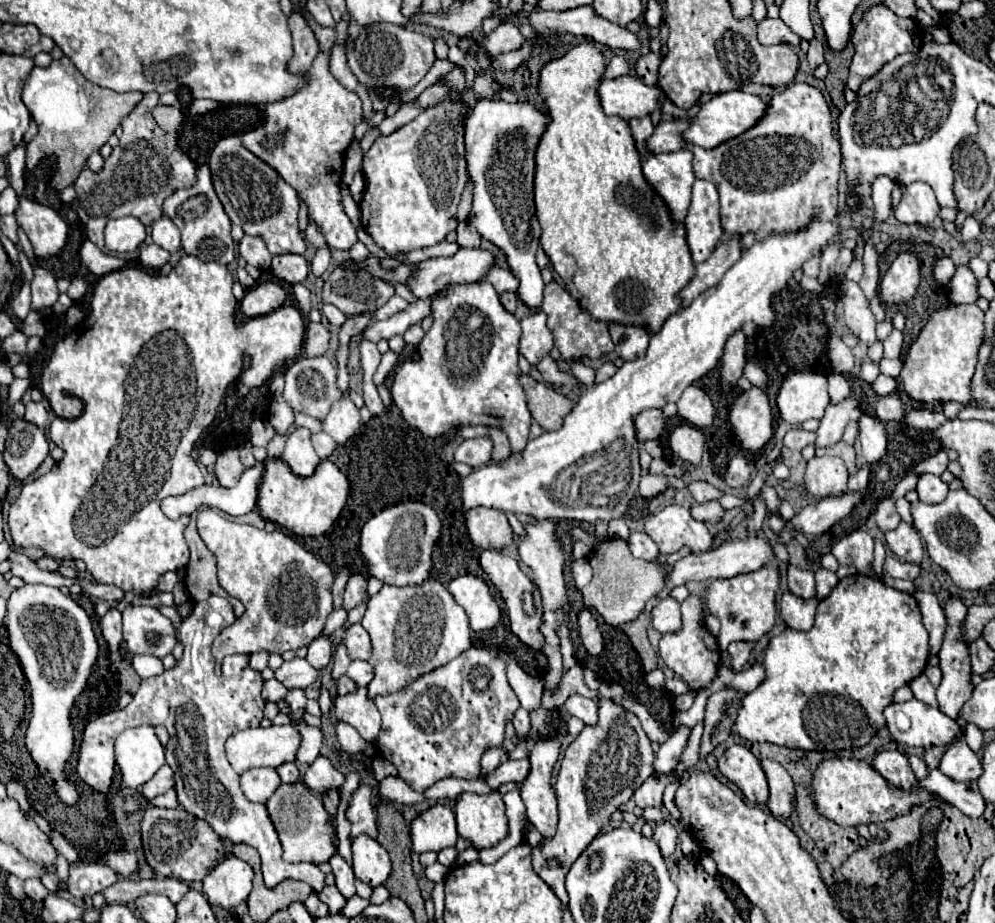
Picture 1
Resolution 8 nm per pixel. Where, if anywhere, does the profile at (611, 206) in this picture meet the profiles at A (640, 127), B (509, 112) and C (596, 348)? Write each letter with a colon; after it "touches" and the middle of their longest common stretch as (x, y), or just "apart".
A: touches (634, 141)
B: touches (534, 174)
C: touches (584, 308)

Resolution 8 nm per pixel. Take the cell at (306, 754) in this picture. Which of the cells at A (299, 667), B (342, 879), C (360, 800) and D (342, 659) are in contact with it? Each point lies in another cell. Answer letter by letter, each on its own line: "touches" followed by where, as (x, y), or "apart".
A: apart
B: apart
C: apart
D: apart

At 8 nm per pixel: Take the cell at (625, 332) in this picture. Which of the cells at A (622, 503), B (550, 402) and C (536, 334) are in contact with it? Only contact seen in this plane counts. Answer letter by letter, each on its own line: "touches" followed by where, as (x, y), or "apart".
A: touches (644, 352)
B: apart
C: apart

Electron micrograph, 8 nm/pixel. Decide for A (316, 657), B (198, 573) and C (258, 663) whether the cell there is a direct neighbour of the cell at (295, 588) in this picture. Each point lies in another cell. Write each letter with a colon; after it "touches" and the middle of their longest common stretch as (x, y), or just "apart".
A: touches (313, 639)
B: touches (226, 591)
C: touches (260, 650)

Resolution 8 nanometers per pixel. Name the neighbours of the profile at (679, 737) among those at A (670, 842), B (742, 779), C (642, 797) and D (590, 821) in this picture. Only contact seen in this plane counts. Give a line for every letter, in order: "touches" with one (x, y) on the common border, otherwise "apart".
A: apart
B: apart
C: touches (664, 773)
D: touches (653, 763)

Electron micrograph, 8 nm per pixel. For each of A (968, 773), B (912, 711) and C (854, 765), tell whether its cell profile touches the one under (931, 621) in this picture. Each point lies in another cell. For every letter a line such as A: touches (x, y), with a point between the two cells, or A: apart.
A: apart
B: apart
C: apart

